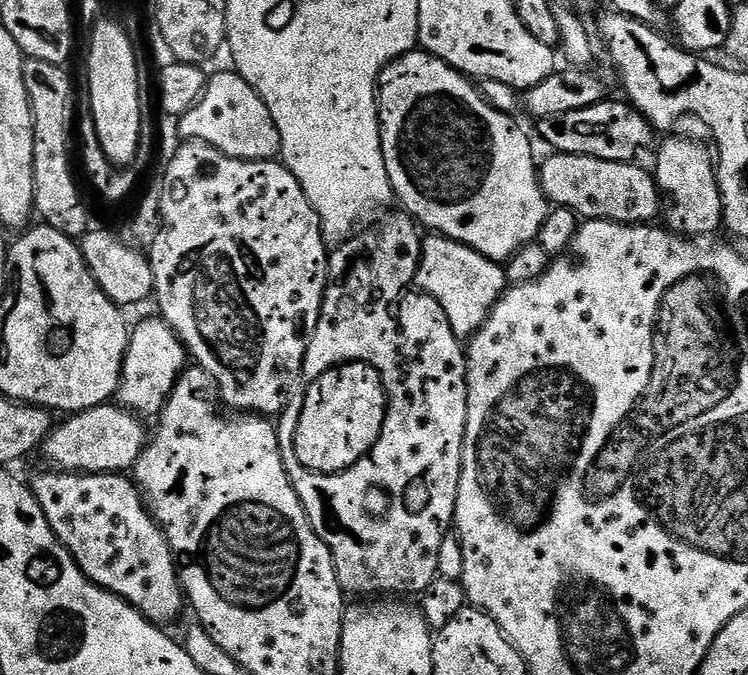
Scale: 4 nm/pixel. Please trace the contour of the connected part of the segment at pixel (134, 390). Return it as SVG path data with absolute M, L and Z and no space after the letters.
M159 315L133 327L128 339L128 352L124 356L124 372L120 375L118 400L129 412L141 417L159 417L165 402L172 396L174 386L180 380L184 369L189 367L190 355L180 335Z

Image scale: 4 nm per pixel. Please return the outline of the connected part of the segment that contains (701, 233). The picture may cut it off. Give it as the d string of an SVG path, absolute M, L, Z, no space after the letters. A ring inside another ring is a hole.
M672 136L660 148L656 156L654 175L656 186L666 197L666 216L668 212L667 227L671 231L685 238L708 238L711 232L721 231L724 223L724 202L720 192L720 178L714 156L707 152L700 144L687 140L684 136Z

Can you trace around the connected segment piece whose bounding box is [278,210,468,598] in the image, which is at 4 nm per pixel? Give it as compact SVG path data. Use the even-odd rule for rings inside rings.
M396 210L393 216L386 217L381 224L376 224L373 228L366 228L357 231L331 249L328 258L328 291L324 293L324 306L320 311L320 321L316 327L316 332L308 341L308 349L304 359L304 376L309 381L314 381L332 368L356 361L376 367L381 374L381 380L387 392L387 416L385 424L382 426L380 440L373 446L372 451L350 461L323 464L310 460L300 460L294 450L296 424L301 409L296 406L289 406L284 409L278 420L280 450L287 454L288 476L292 480L292 485L296 487L296 493L306 510L308 520L312 523L312 529L320 535L322 542L332 551L332 560L336 564L338 582L345 593L357 592L360 595L357 597L360 598L375 597L372 596L375 592L416 592L415 594L423 594L430 586L430 582L434 582L437 578L439 551L442 550L445 536L449 535L450 529L453 527L456 515L460 471L464 469L464 435L468 429L468 358L461 337L454 334L454 330L450 326L440 303L433 296L428 295L427 292L414 286L416 276L420 272L420 253L422 251L422 232L417 221L403 211Z

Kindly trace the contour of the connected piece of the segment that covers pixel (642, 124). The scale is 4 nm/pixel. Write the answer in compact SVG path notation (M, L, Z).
M605 99L592 107L563 112L537 121L541 138L556 152L602 158L604 161L633 163L651 146L655 129L637 108L626 100Z

